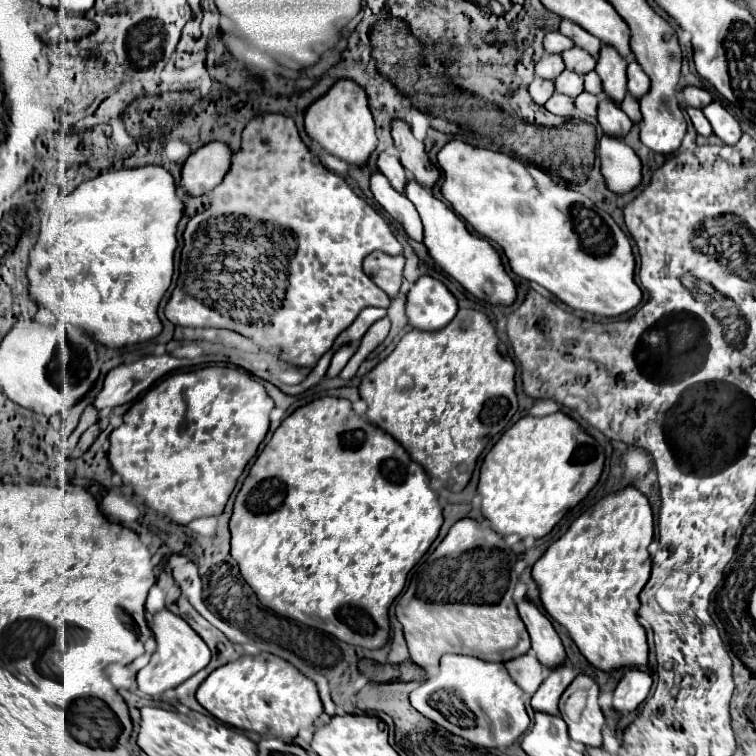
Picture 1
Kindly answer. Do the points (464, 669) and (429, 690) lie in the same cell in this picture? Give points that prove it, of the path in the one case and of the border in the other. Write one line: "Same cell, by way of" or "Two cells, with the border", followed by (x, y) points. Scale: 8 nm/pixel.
Same cell, by way of (448, 678)

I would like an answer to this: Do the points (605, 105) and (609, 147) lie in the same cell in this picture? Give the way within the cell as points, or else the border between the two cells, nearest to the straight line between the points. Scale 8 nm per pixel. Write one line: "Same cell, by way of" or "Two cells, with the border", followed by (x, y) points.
Two cells, with the border (602, 135), (624, 140)

